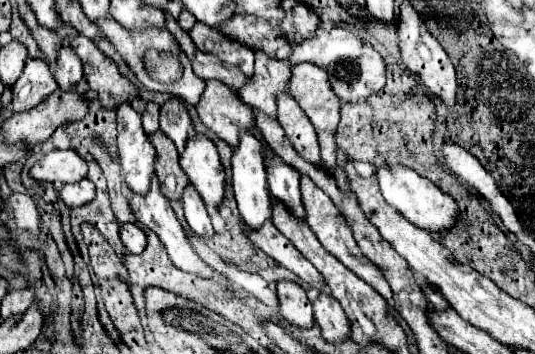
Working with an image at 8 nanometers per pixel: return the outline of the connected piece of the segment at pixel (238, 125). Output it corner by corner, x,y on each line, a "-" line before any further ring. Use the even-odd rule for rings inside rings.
208,81
208,85
206,85
204,93
202,93
202,99
200,99
196,111
198,111
200,119
202,119
202,123
204,123
210,131
214,131
222,141
226,141
232,149
238,147
238,143
240,143
240,133
242,133
242,131
248,131
248,133
252,133
252,135
262,143
262,151
264,151
264,157
266,157
266,159
274,159
274,157
276,157
276,153
268,147
268,143
264,141
264,135
260,133
260,129
258,129
258,125
256,125
254,111
252,111
248,105
244,105
244,101
240,101
240,97
238,97
236,93
232,93
232,89
228,89
226,85
220,85
220,81

